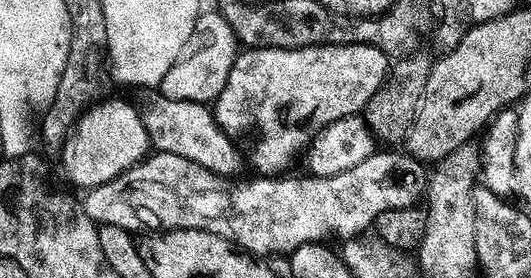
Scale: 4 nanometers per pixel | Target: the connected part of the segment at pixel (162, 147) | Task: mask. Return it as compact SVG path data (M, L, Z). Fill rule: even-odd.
M157 100L157 105L149 107L143 114L148 128L151 144L161 153L183 155L185 159L194 159L206 171L212 171L219 177L232 179L240 169L240 153L235 141L224 134L216 122L215 112L202 101Z

